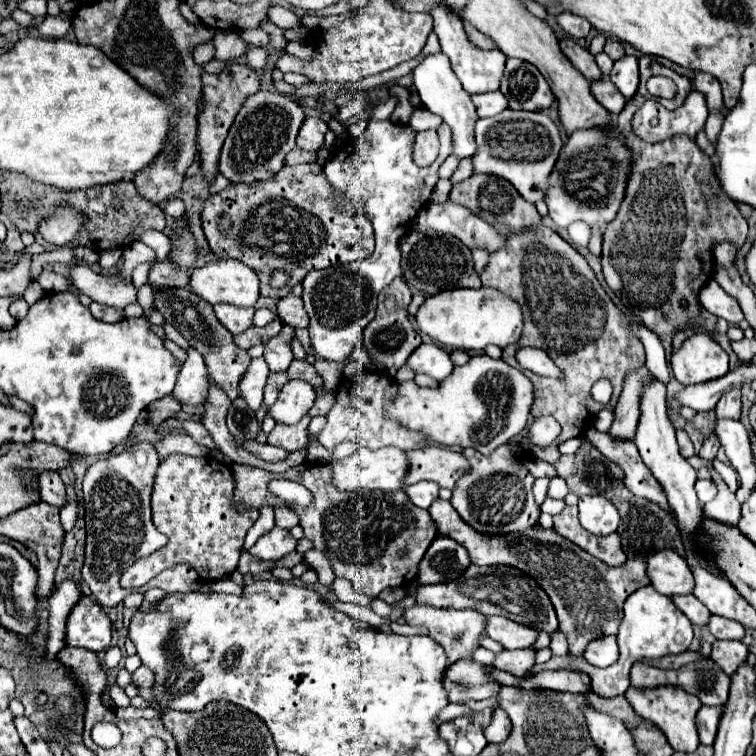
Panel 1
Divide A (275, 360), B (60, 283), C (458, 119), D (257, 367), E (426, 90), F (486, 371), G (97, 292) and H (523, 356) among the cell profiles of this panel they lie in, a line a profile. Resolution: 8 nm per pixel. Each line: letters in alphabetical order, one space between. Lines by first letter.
A
B
C E
D
F
G
H

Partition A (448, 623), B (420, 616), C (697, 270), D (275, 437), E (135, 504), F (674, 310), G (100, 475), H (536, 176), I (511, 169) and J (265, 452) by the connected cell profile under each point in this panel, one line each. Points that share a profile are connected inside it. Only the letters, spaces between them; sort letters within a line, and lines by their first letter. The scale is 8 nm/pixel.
A B
C F
D
E G
H I
J

